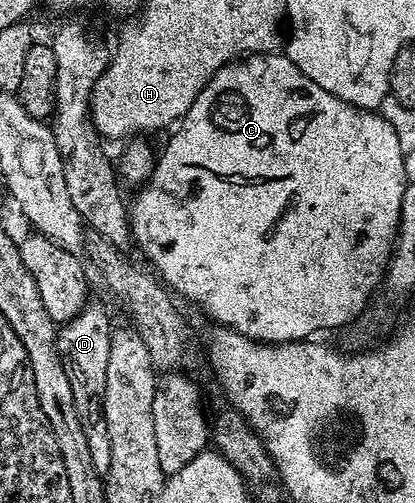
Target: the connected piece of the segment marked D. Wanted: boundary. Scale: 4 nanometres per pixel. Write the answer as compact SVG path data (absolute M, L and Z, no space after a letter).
M94 302L87 303L76 318L61 325L58 330L58 353L64 362L64 374L68 374L68 382L72 385L76 414L88 441L92 463L103 474L112 462L112 442L108 442L108 422L104 418L104 386L108 382L111 331L109 314Z

